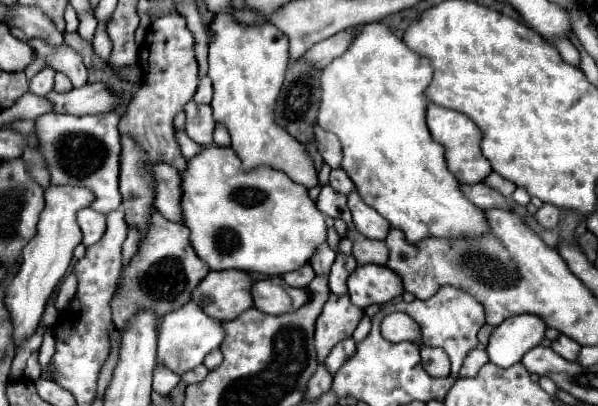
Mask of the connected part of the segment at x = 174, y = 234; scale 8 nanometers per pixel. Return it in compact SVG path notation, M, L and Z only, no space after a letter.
M155 210L147 238L139 246L137 254L131 258L129 266L125 268L123 286L117 298L111 300L113 324L117 328L123 328L123 324L129 322L131 312L137 312L139 308L149 308L149 306L155 308L157 318L161 320L165 312L171 312L173 308L181 308L181 304L187 304L191 300L193 288L207 276L207 272L209 272L209 266L195 254L189 242L189 228L185 224L165 220Z

